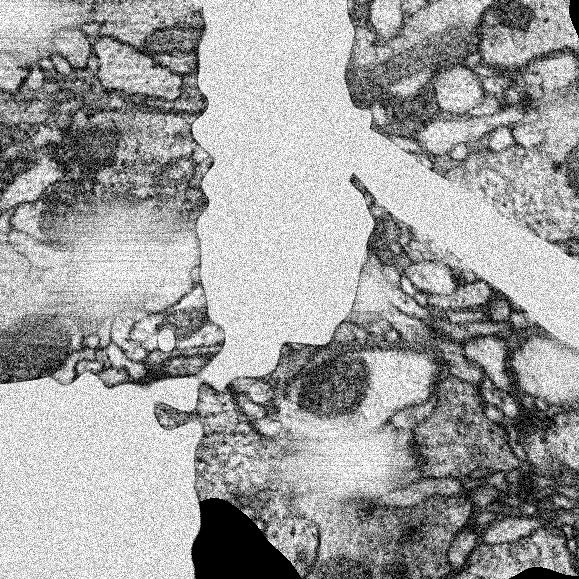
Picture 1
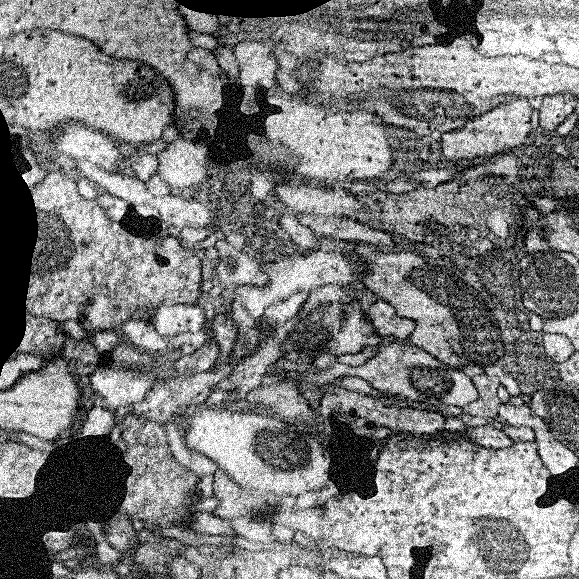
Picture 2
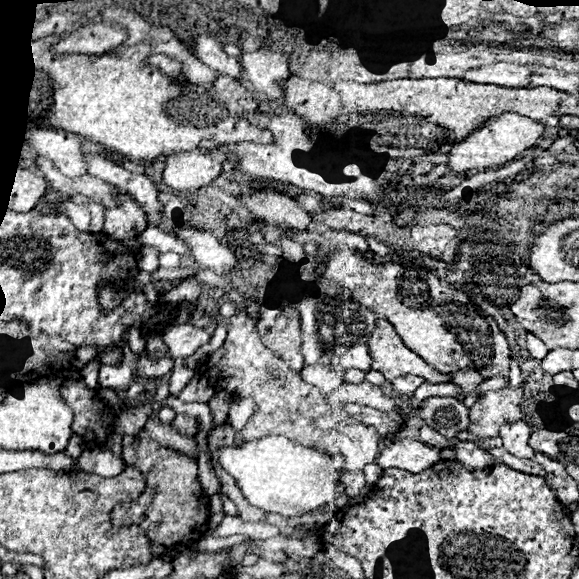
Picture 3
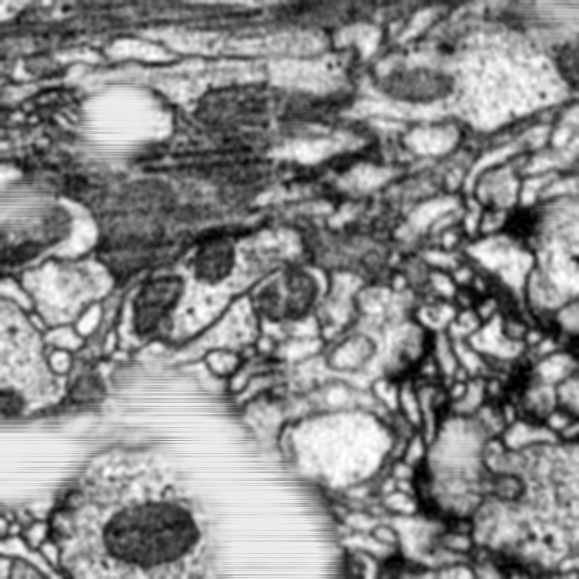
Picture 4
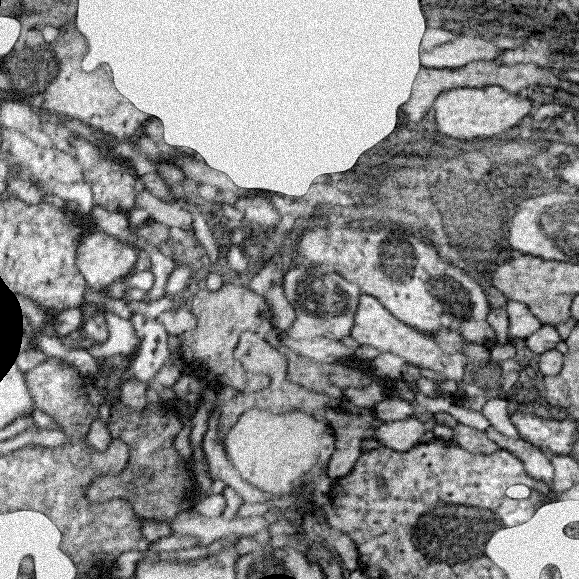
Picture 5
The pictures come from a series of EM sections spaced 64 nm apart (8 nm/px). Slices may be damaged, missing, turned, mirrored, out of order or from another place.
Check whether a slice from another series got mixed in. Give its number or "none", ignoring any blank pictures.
none

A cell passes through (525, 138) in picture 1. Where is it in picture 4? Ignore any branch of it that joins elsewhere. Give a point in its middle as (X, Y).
(497, 190)

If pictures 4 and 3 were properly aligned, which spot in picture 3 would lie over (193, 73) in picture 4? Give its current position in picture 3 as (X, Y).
(429, 97)

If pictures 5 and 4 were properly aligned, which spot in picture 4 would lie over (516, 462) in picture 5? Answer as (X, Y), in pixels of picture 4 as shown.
(97, 462)

